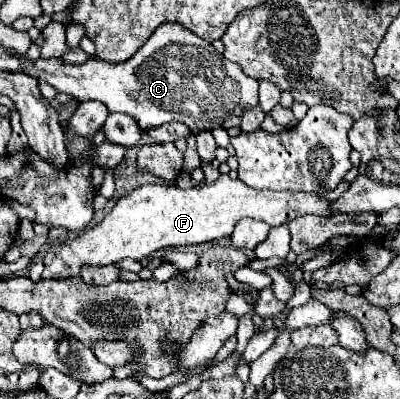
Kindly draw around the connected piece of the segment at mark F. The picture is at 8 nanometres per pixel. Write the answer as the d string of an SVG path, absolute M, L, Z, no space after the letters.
M219 175L215 183L205 183L193 189L179 189L177 185L141 185L139 189L123 195L99 225L81 231L67 243L51 245L43 257L43 277L77 277L81 265L111 265L127 257L141 261L163 247L181 247L223 239L229 237L237 221L245 217L279 227L303 215L329 217L331 201L315 193L257 191L239 179L231 179L229 175Z

